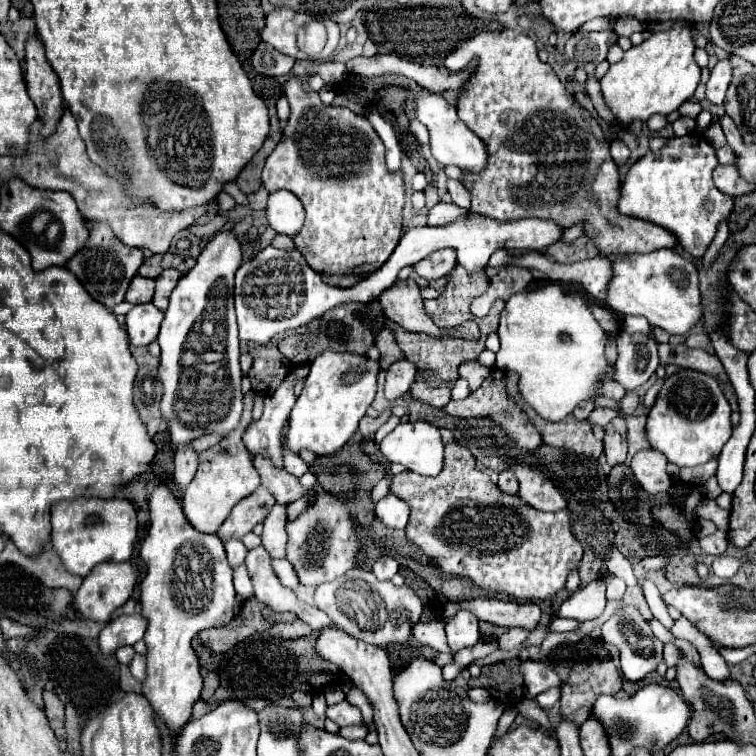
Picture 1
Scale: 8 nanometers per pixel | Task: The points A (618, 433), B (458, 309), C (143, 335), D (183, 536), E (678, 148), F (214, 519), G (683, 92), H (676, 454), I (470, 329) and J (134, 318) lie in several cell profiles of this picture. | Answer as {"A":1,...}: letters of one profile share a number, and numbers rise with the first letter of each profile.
{"A":1,"B":2,"C":3,"D":4,"E":5,"F":6,"G":7,"H":8,"I":9,"J":3}

